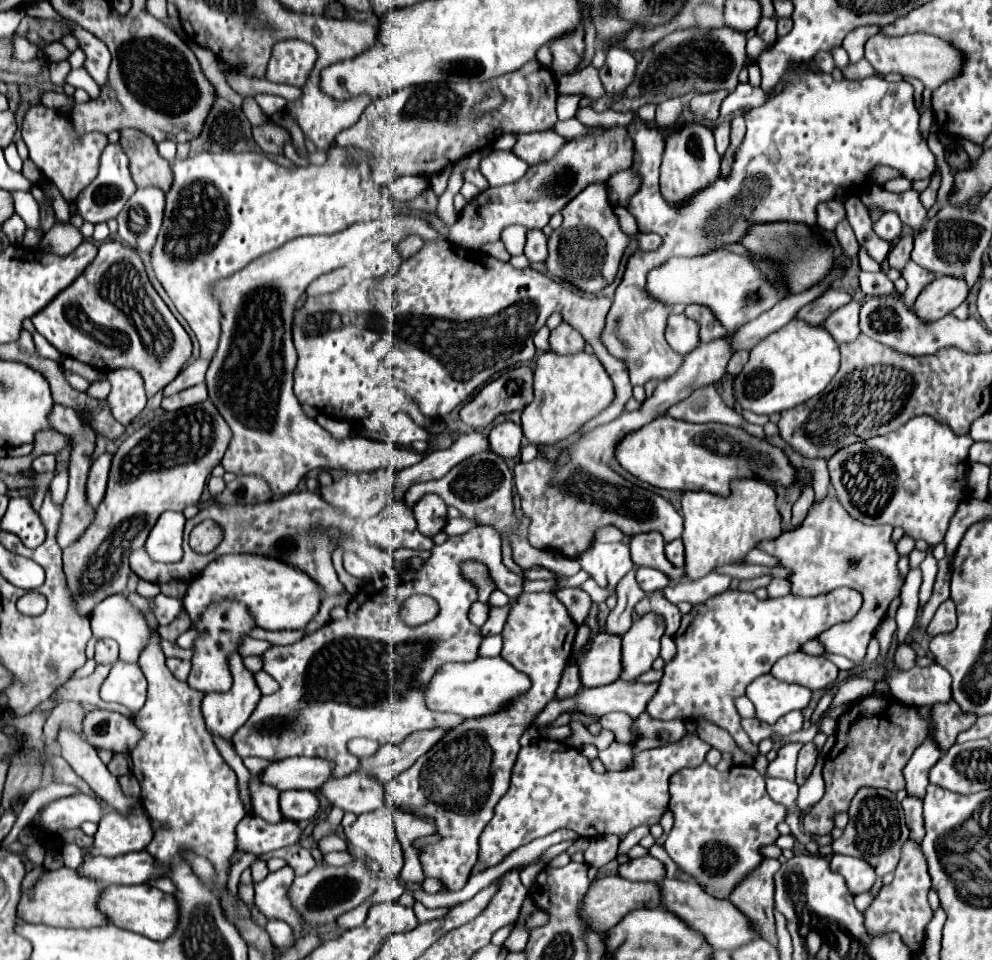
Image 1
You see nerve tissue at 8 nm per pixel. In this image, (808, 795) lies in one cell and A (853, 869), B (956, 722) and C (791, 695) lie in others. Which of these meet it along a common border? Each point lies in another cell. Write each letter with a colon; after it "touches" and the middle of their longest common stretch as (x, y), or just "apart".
A: apart
B: touches (823, 791)
C: apart

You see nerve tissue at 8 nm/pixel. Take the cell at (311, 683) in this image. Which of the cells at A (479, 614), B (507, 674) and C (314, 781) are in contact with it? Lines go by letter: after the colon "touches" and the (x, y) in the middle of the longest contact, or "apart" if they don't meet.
A: touches (468, 616)
B: touches (430, 682)
C: touches (310, 756)

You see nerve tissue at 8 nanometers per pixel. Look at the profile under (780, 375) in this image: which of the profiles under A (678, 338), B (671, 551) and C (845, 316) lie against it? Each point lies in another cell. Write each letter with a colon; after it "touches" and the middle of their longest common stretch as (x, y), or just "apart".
A: apart
B: apart
C: touches (829, 333)

